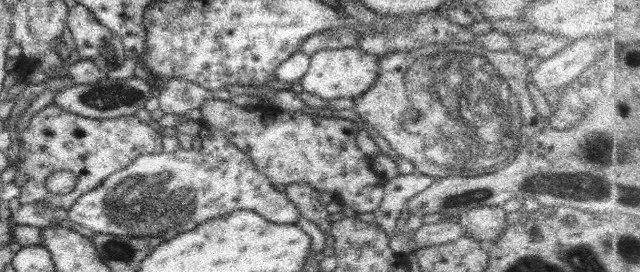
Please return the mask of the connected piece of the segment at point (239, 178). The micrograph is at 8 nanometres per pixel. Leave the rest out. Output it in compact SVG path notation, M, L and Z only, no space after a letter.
M205 125L202 126L201 133L199 133L203 143L202 149L199 152L195 152L195 150L184 150L183 148L179 148L177 151L173 153L160 153L157 154L145 154L140 158L137 158L129 167L125 169L121 169L118 172L110 175L109 178L105 180L105 183L101 184L96 190L91 190L85 194L82 194L80 199L74 202L74 206L71 206L67 213L67 218L75 222L75 224L80 224L85 228L89 228L89 230L93 230L103 234L110 234L115 236L132 236L132 237L140 237L150 236L150 238L163 238L167 241L167 238L173 238L173 236L177 236L177 234L181 234L181 232L185 232L185 230L195 229L197 225L200 225L201 222L205 222L211 220L212 218L217 218L217 216L221 216L221 214L229 214L234 210L254 210L257 214L260 214L263 218L266 218L269 222L274 222L275 224L293 224L296 223L300 219L300 212L298 208L293 204L293 202L289 201L285 194L277 192L273 187L273 184L265 175L261 174L259 170L256 170L257 167L253 165L253 162L239 149L237 146L233 145L233 143L227 141L227 137L223 134L223 131L209 129Z

